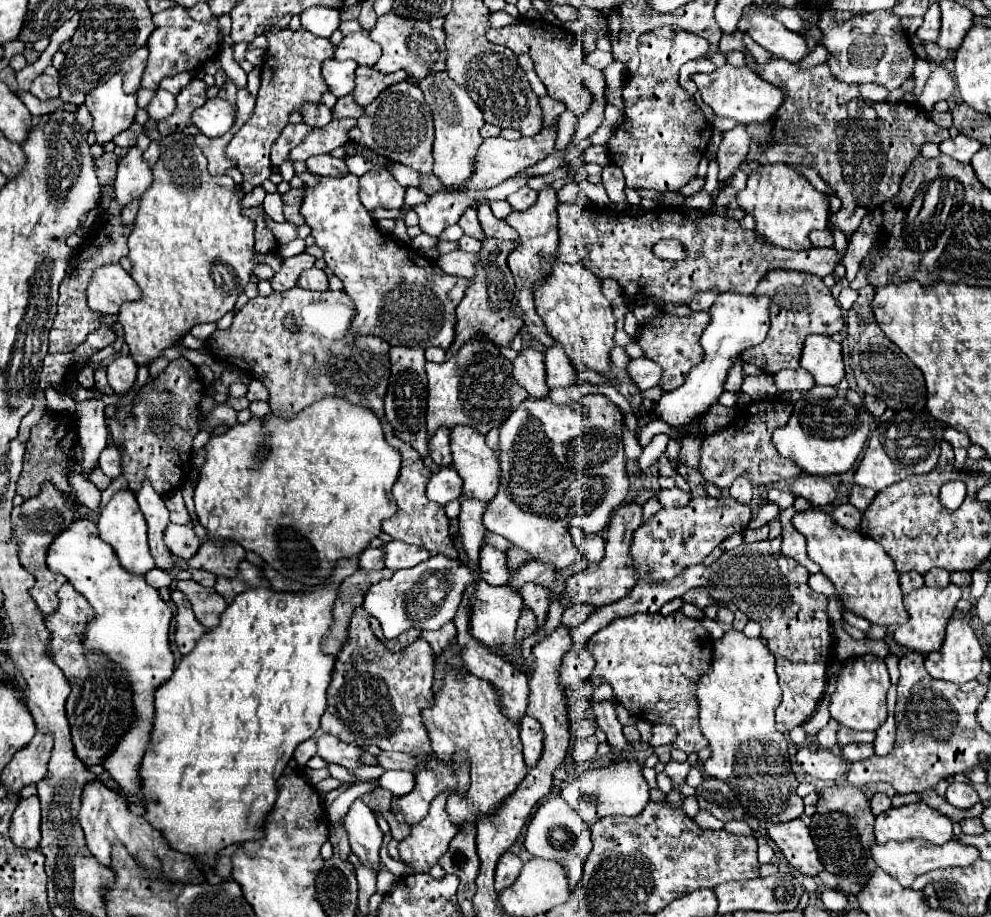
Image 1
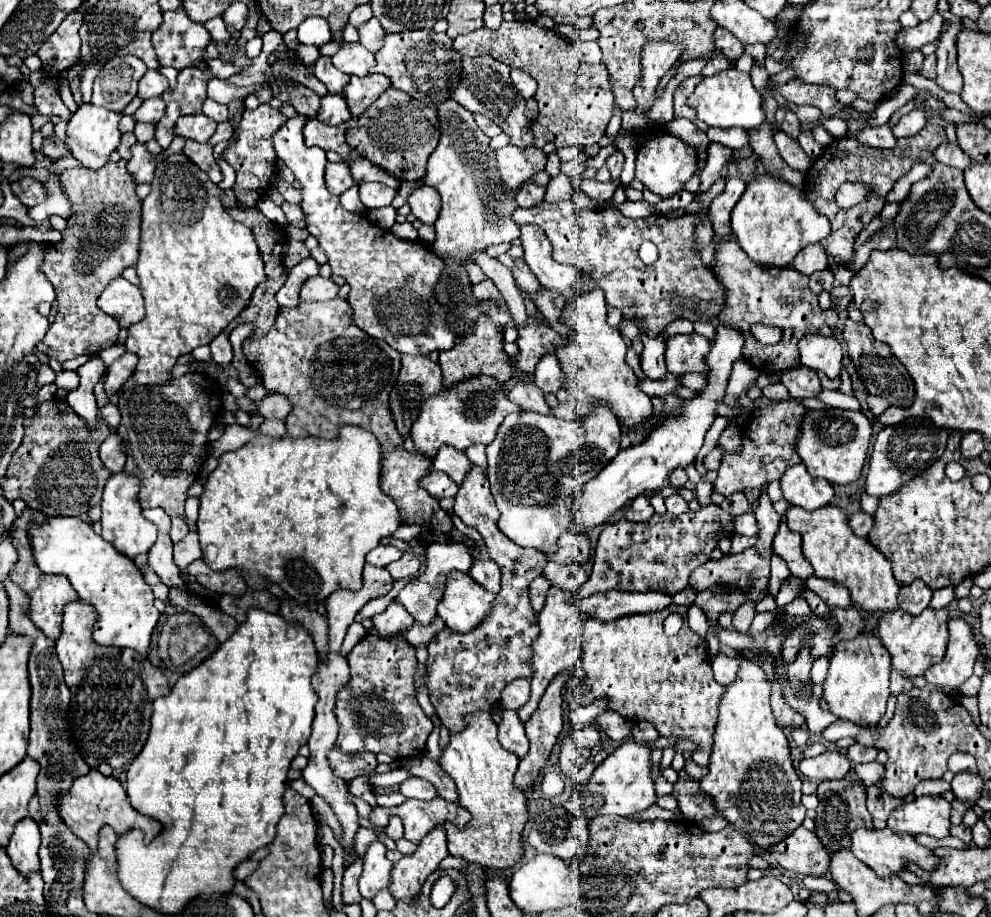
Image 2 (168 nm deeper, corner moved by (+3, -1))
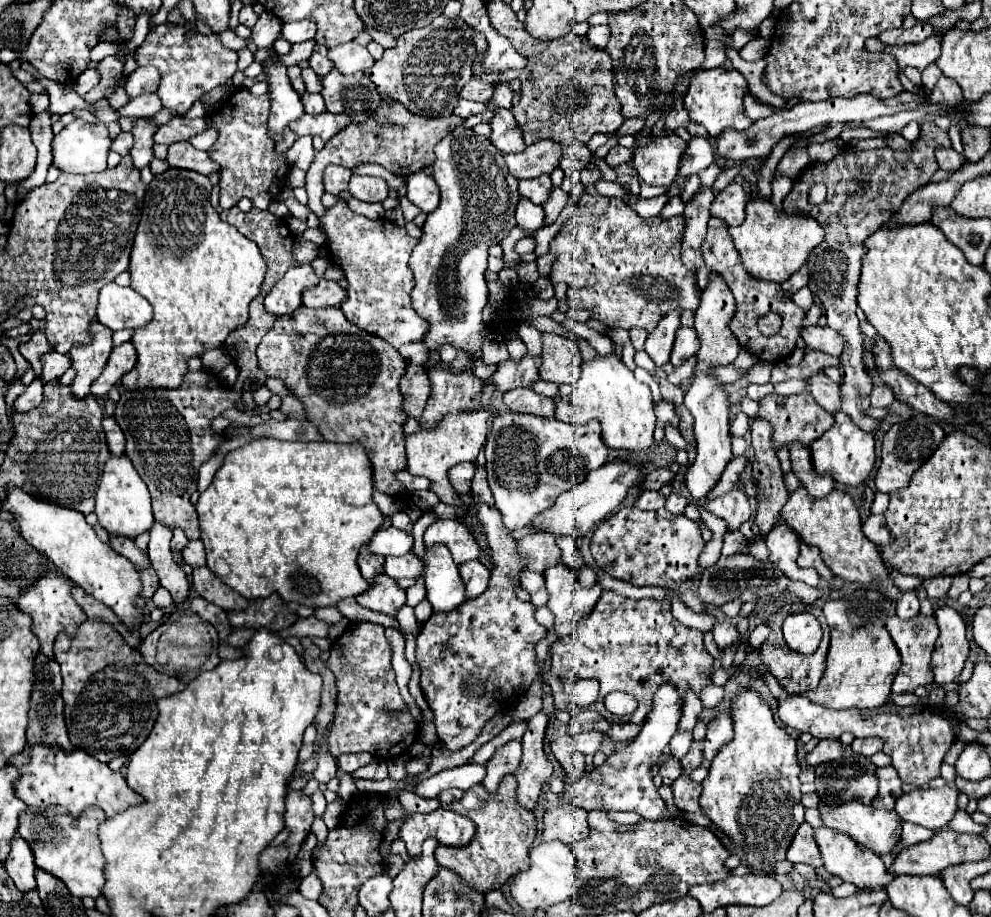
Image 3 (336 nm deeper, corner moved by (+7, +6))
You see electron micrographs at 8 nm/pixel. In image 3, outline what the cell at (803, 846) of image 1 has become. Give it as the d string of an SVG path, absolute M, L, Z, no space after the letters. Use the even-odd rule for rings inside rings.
M802 823L788 853L786 853L786 859L792 861L792 863L806 863L806 865L812 865L812 867L822 867L822 857L818 853L818 845L814 841L814 835L812 835L812 827L808 823Z

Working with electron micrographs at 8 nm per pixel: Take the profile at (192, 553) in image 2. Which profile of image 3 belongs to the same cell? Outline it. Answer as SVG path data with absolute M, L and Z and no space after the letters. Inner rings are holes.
M188 541L186 549L182 551L182 557L184 557L184 561L190 567L202 567L202 565L206 565L206 555L204 555L202 541Z

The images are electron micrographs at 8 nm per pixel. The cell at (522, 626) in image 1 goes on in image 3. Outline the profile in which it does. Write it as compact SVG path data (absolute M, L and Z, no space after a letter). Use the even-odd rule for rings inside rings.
M480 505L476 515L486 529L494 553L496 567L490 585L480 597L464 601L450 613L432 613L416 637L416 661L422 671L420 687L434 713L438 739L450 751L470 745L482 733L488 719L498 713L498 707L524 697L540 675L536 643L546 637L546 627L534 619L536 607L518 601L514 595L510 571L520 571L524 557L520 557L516 541L502 525L502 515L490 505Z

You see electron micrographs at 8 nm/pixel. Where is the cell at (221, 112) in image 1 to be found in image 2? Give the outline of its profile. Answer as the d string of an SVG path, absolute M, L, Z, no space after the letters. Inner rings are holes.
M188 114L180 116L176 124L176 134L184 138L192 138L196 142L208 142L216 130L216 122L206 114Z

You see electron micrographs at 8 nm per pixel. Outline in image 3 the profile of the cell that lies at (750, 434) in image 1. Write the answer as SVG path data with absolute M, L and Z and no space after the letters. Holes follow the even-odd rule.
M802 391L798 395L790 395L790 397L782 397L782 395L776 395L776 393L766 395L760 401L758 417L768 419L774 425L774 445L776 447L792 445L794 441L802 441L804 445L810 445L812 441L822 437L822 433L826 433L834 425L834 417L830 417L830 413L826 413L814 401L814 397L810 397L808 391Z

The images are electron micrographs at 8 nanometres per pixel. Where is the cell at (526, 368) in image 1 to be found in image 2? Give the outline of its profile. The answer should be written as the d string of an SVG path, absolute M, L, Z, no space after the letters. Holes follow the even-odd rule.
M518 382L512 386L508 392L508 398L514 400L522 410L532 410L532 412L542 412L542 414L552 414L552 408L544 400L544 392L538 390L538 386L530 382Z

